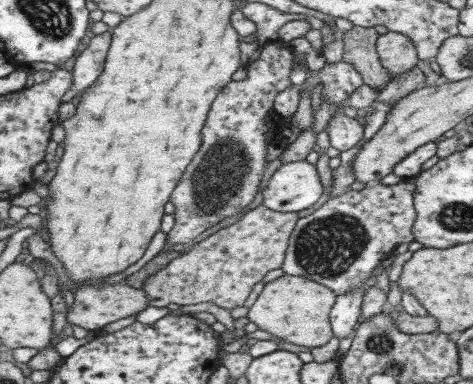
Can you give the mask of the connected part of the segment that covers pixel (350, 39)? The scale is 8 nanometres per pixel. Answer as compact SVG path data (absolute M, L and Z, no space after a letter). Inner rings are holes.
M353 26L345 32L343 61L352 65L362 76L364 84L380 92L391 81L376 50L376 39L380 34L375 28Z

